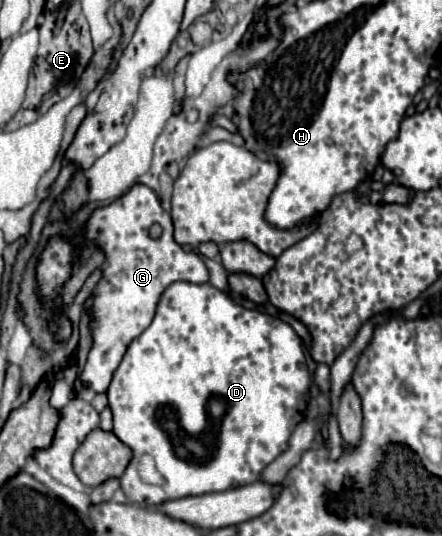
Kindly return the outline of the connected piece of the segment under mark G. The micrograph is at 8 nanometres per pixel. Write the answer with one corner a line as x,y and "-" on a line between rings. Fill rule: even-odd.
134,185
126,195
112,201
108,207
96,209
88,223
88,237
96,245
102,245
110,263
96,287
96,321
92,323
94,345
82,371
84,385
96,393
102,393
108,389
128,343
138,337
154,319
158,301
166,287
176,281
206,283
208,269
196,253
184,251
174,241
172,219
162,209
156,193
146,185
-
150,223
158,223
162,227
160,239
148,237

